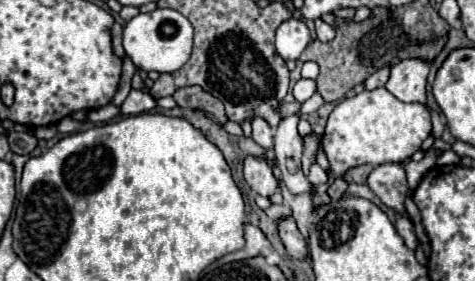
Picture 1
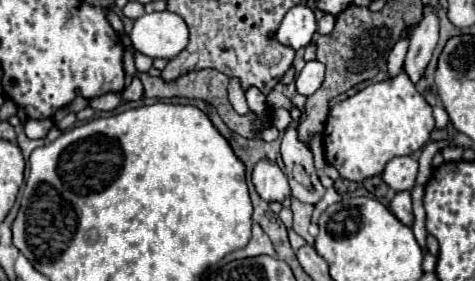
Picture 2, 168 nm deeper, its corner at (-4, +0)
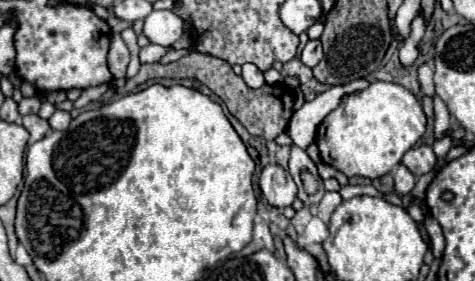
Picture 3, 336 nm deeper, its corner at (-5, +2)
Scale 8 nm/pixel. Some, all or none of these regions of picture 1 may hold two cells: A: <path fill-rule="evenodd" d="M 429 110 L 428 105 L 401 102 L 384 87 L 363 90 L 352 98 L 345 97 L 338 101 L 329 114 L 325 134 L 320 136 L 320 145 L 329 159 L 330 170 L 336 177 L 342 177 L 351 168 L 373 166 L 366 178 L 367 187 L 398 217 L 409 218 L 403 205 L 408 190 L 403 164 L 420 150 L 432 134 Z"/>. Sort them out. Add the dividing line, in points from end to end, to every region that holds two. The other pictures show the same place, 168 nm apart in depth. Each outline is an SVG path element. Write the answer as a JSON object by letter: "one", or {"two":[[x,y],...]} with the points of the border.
{"A":{"two":[[402,164],[400,162],[386,162],[374,167]]}}

